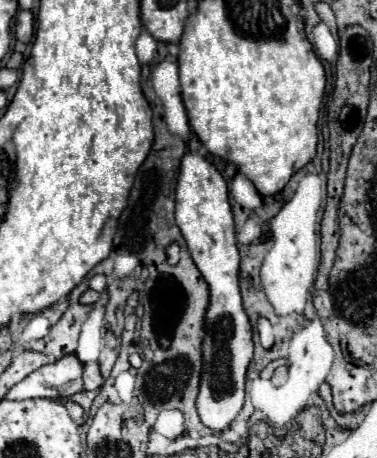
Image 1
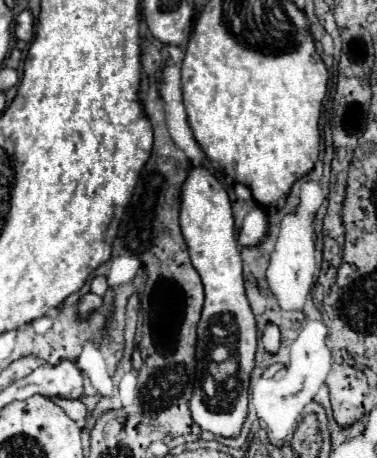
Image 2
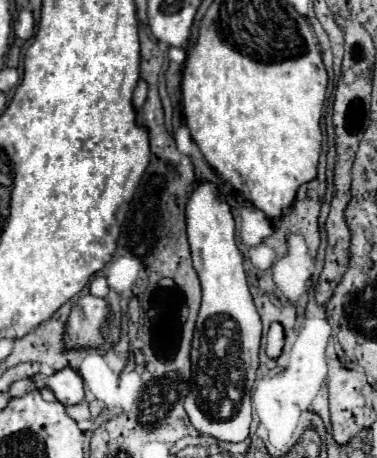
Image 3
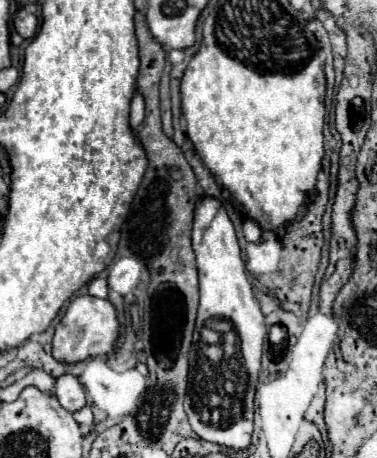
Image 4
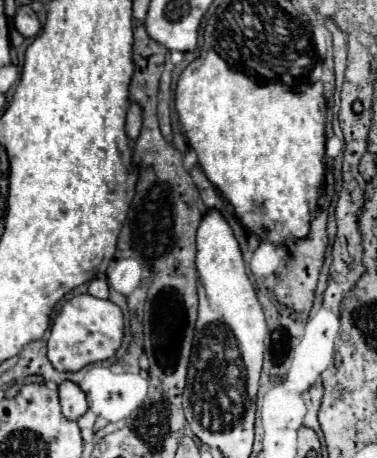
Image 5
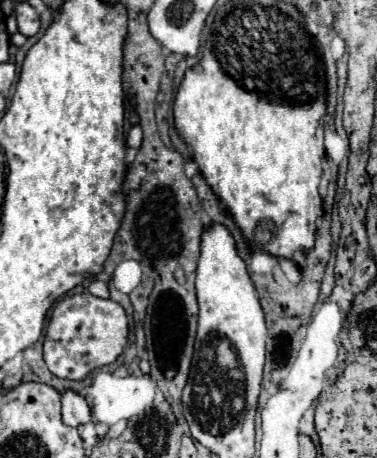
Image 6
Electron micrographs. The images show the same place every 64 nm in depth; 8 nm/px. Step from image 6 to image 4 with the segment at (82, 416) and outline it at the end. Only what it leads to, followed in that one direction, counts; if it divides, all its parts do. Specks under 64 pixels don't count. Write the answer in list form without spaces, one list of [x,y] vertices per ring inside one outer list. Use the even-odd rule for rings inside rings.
[[[60,376],[56,378],[56,396],[58,402],[64,410],[68,412],[78,412],[80,408],[86,406],[86,396],[84,396],[84,386],[78,382],[76,376]]]

